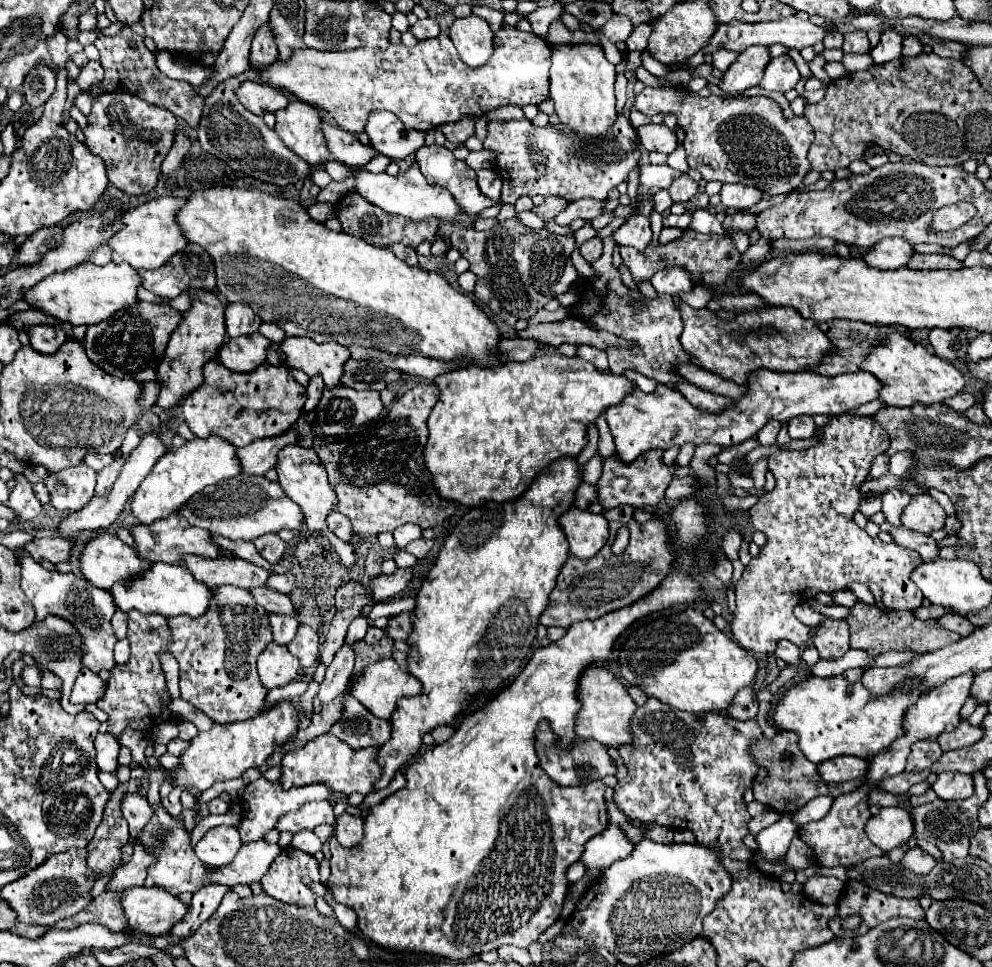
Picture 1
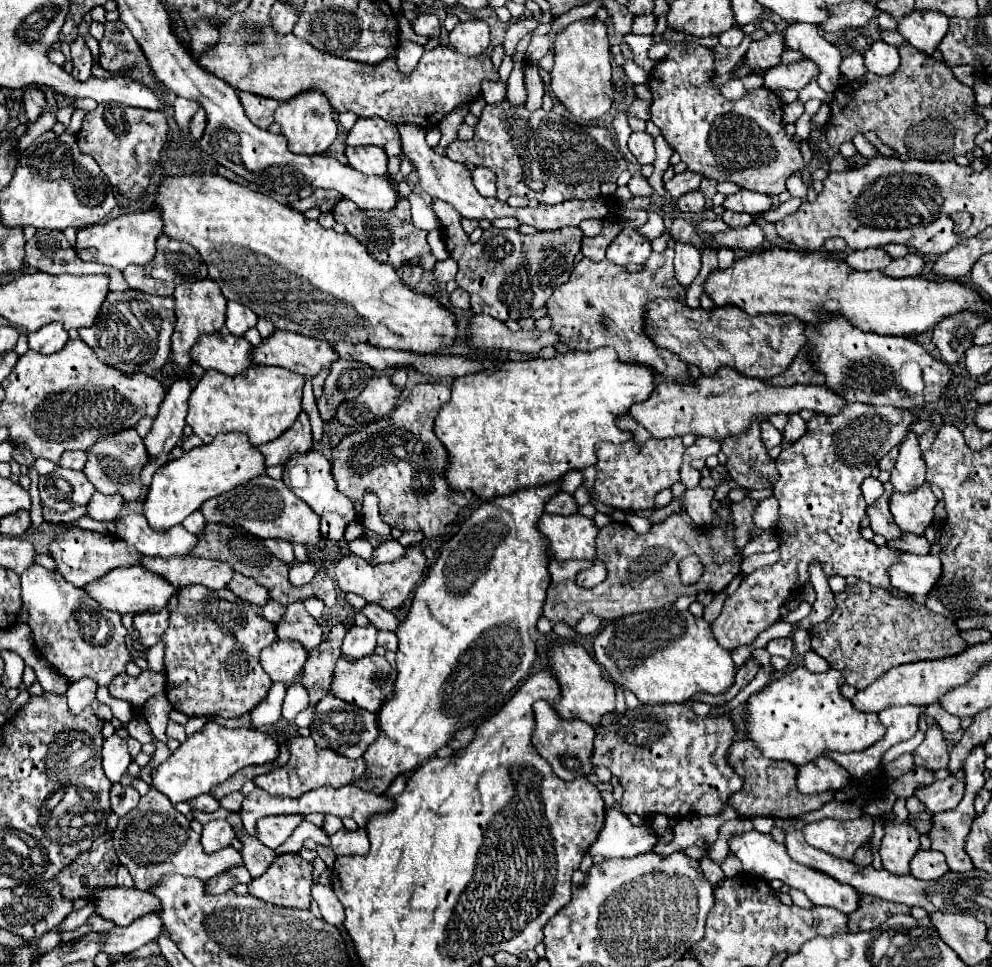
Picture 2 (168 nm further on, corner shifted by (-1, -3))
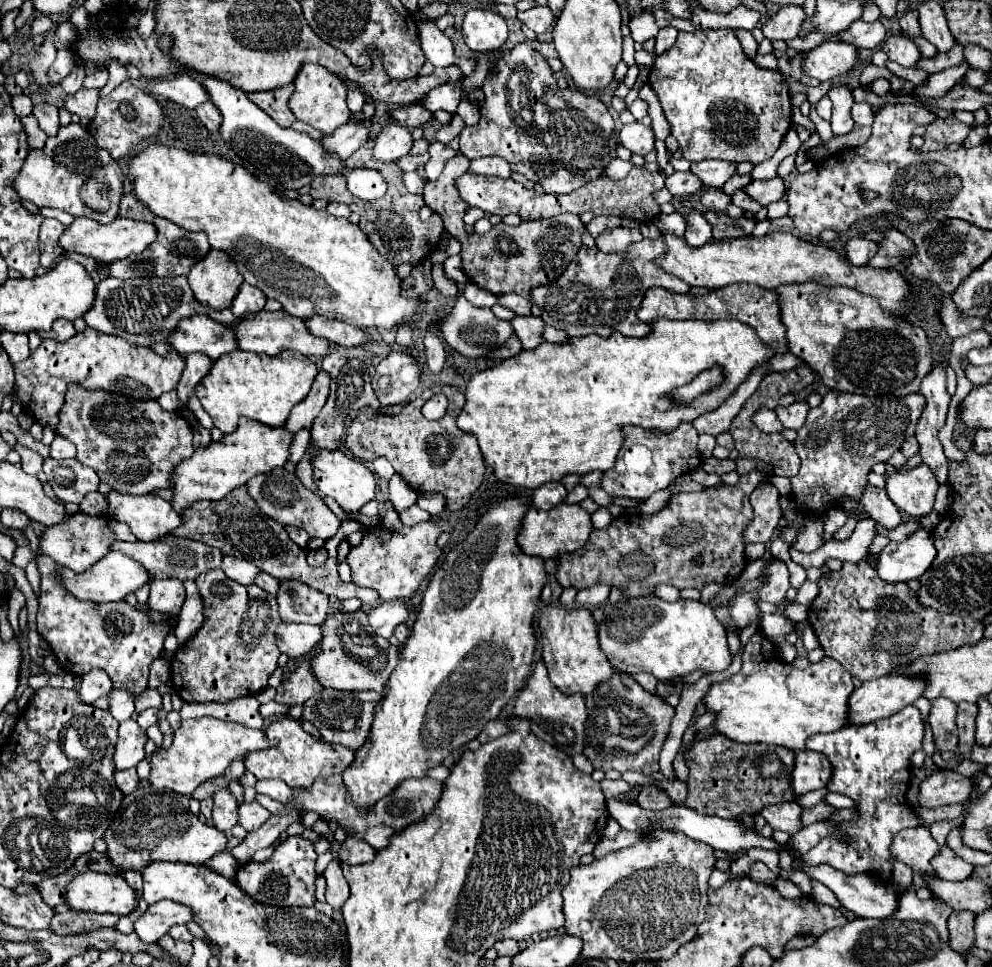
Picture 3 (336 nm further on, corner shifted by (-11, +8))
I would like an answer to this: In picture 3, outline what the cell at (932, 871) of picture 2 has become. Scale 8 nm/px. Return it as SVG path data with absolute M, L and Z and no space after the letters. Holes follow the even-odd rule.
M947 845L933 859L933 869L945 881L965 881L973 873L973 865L969 865L961 857L957 857Z

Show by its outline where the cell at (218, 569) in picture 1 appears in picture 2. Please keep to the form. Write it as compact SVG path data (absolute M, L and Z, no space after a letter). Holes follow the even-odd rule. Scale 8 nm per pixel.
M145 556L141 560L141 566L147 570L155 570L169 582L177 586L191 586L191 584L201 584L211 590L225 588L231 578L237 574L231 564L217 562L217 560L205 560L197 556L171 556L171 558L161 558L161 556Z

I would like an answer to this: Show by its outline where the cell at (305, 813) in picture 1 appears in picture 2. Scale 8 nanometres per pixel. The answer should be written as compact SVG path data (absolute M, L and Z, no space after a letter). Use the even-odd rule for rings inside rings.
M267 816L259 820L259 840L269 846L269 848L279 848L291 834L293 830L305 820L305 816Z

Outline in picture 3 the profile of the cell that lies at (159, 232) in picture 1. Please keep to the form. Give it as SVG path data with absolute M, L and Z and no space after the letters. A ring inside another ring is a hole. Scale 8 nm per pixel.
M77 217L59 237L59 247L67 253L81 253L93 259L99 259L103 263L113 263L117 259L125 259L131 253L143 253L153 241L155 241L157 233L153 229L151 223L143 223L143 221L129 221L123 217L117 217L113 223L101 225L93 219L87 217Z

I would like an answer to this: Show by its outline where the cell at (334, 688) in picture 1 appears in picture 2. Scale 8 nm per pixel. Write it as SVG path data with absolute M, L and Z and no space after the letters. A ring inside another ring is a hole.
M373 624L369 626L351 626L343 644L341 644L341 656L347 662L355 662L361 660L363 656L371 656L377 644L377 628Z

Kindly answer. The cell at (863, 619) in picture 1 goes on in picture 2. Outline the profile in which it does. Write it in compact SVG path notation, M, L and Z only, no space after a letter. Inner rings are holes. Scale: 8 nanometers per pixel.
M867 582L847 586L835 600L835 612L825 622L813 626L811 644L831 668L845 674L847 684L859 690L899 664L955 656L967 648L951 618L943 618L909 598L893 598L891 592Z

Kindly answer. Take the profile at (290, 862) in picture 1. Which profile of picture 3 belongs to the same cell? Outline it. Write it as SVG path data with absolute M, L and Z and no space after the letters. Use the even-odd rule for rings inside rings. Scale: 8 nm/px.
M295 835L287 837L275 853L263 863L247 863L237 869L235 883L261 905L275 907L311 907L315 903L315 859L313 843Z

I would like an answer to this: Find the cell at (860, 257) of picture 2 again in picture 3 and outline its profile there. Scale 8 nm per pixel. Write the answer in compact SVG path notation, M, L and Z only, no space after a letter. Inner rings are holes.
M851 237L845 243L845 257L851 265L867 265L869 257L873 257L875 251L877 251L877 243L867 241L863 237Z

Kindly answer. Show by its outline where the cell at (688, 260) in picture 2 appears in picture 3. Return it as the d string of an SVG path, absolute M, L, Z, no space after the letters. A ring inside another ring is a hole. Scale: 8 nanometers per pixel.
M693 209L687 215L687 229L685 229L685 241L691 247L701 247L707 241L711 241L711 225L707 223L707 219L703 217L703 213L699 209Z

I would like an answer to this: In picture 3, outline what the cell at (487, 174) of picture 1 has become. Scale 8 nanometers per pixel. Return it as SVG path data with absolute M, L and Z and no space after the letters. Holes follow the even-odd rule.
M491 155L491 157L479 157L479 159L473 159L471 165L469 165L469 173L507 179L507 177L511 177L511 167L509 167L509 163L507 163L505 159Z

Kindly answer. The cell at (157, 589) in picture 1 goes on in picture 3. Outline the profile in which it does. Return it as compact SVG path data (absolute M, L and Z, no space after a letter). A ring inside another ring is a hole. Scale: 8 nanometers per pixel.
M107 553L105 557L101 557L101 561L97 561L97 565L93 563L87 571L83 573L75 573L71 569L59 567L57 573L61 575L61 583L63 587L77 597L79 601L93 601L93 603L109 603L109 601L121 601L125 599L127 593L135 593L143 583L149 583L149 575L145 573L145 569L141 565L137 565L133 559L125 557L123 553Z

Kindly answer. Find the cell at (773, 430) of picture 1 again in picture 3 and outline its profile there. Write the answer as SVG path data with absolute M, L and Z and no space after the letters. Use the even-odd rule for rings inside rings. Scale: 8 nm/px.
M769 409L757 411L753 415L753 425L759 427L761 431L765 431L765 433L781 433L783 431L783 425L779 423L777 415L773 411L769 411Z

